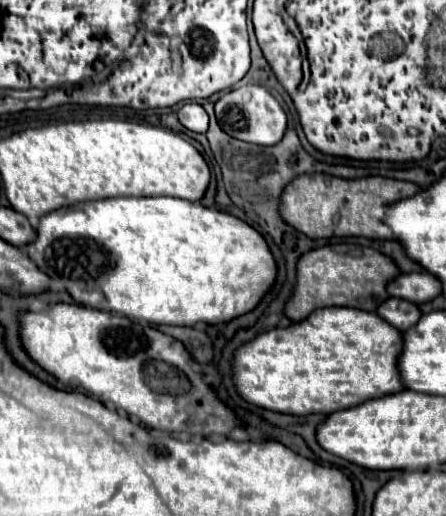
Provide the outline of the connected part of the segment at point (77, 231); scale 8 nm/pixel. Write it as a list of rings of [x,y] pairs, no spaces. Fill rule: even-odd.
[[[115,197],[61,207],[41,217],[37,235],[37,241],[27,245],[27,255],[51,279],[63,279],[77,303],[101,311],[119,309],[155,325],[227,323],[253,311],[277,279],[275,257],[261,233],[229,213],[175,197]]]

